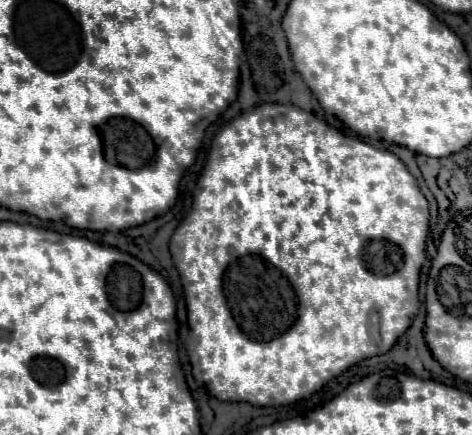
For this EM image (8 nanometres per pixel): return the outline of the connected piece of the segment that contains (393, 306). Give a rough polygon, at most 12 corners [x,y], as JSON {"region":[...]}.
{"region":[[297,106],[213,138],[194,379],[293,404],[419,306],[429,204]]}

